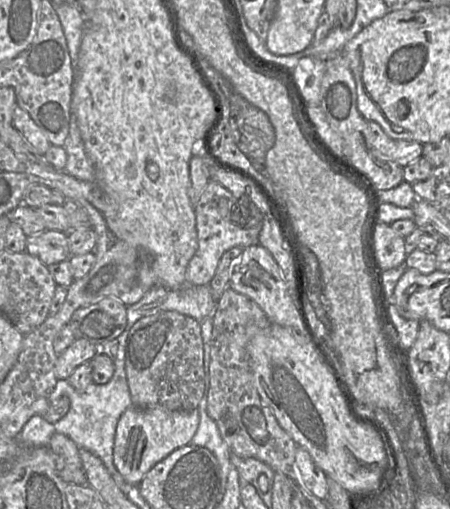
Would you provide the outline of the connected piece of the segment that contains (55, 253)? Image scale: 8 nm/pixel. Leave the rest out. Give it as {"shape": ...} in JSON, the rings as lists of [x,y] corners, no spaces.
{"shape":[[[44,230],[38,235],[27,237],[26,250],[46,266],[70,258],[67,233],[58,230]]]}

